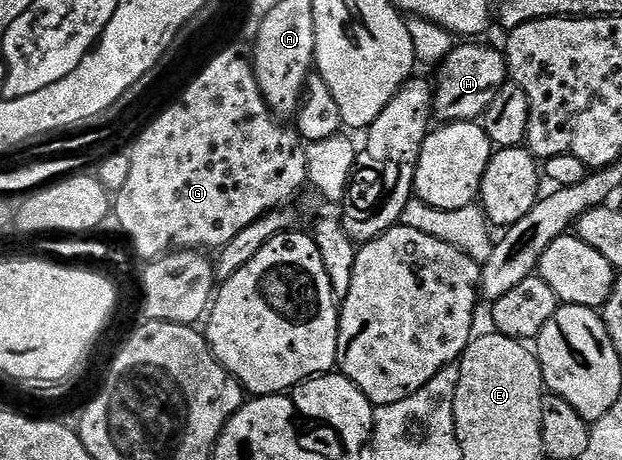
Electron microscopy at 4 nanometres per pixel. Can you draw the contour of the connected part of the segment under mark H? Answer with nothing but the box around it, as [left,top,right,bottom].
[432,42,507,121]

